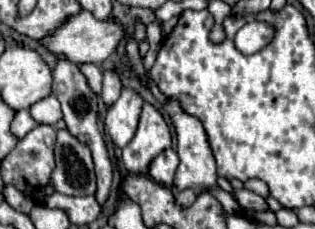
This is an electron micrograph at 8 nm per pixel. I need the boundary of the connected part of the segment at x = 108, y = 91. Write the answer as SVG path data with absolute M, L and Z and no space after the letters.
M106 70L104 72L104 82L102 82L102 92L100 92L100 98L104 100L106 108L110 108L116 102L120 92L122 92L122 84L120 84L118 74L114 70Z

